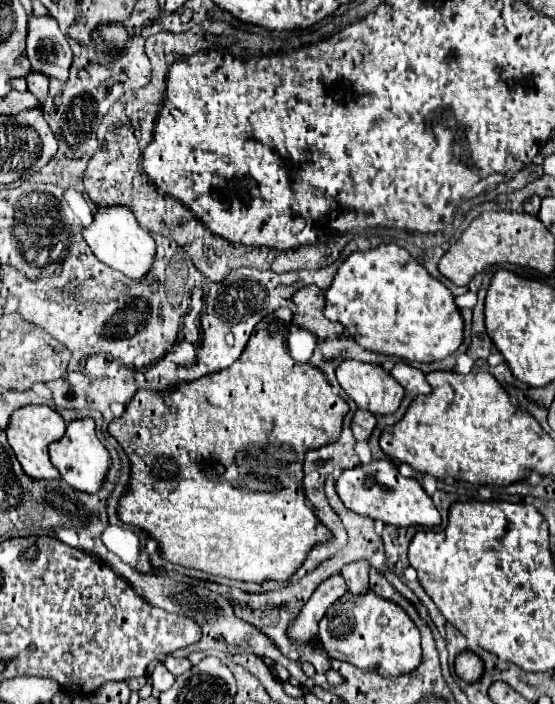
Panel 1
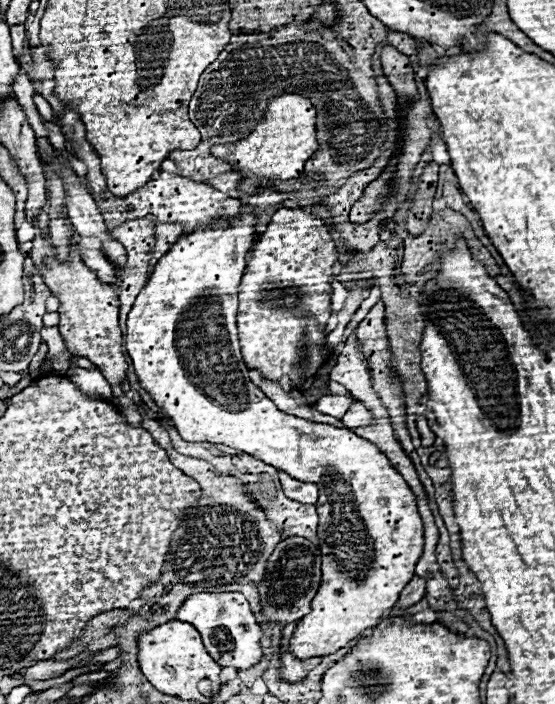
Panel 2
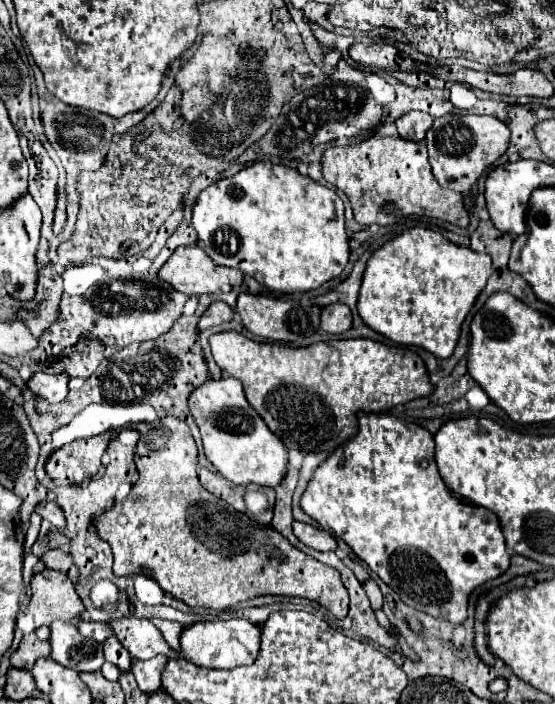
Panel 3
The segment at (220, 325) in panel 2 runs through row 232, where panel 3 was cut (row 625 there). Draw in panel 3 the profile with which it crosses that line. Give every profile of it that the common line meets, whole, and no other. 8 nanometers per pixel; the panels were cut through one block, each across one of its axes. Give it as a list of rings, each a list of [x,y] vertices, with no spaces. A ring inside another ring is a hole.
[[[208,620],[208,622],[196,622],[192,626],[182,628],[180,634],[180,654],[204,668],[218,668],[218,670],[232,670],[236,666],[250,666],[256,660],[256,654],[260,650],[260,628],[250,624],[248,620]]]

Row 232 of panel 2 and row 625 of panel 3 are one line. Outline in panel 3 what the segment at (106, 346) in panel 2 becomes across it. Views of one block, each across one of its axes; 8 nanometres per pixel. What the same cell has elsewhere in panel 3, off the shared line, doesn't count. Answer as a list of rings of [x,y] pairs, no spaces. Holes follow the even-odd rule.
[[[42,570],[32,576],[32,598],[26,614],[34,616],[34,624],[52,624],[54,620],[70,622],[84,612],[84,604],[74,590],[74,584],[64,572]]]

